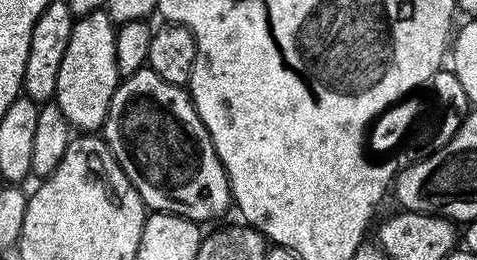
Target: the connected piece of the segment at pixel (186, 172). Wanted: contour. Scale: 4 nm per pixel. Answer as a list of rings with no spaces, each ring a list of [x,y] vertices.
[[[140,68],[138,72],[124,77],[118,83],[105,119],[103,139],[113,151],[123,174],[127,174],[127,178],[140,194],[146,209],[170,212],[194,222],[202,222],[201,220],[213,220],[231,208],[229,179],[225,167],[188,91],[180,84],[163,82],[163,78],[159,78],[153,68]]]

